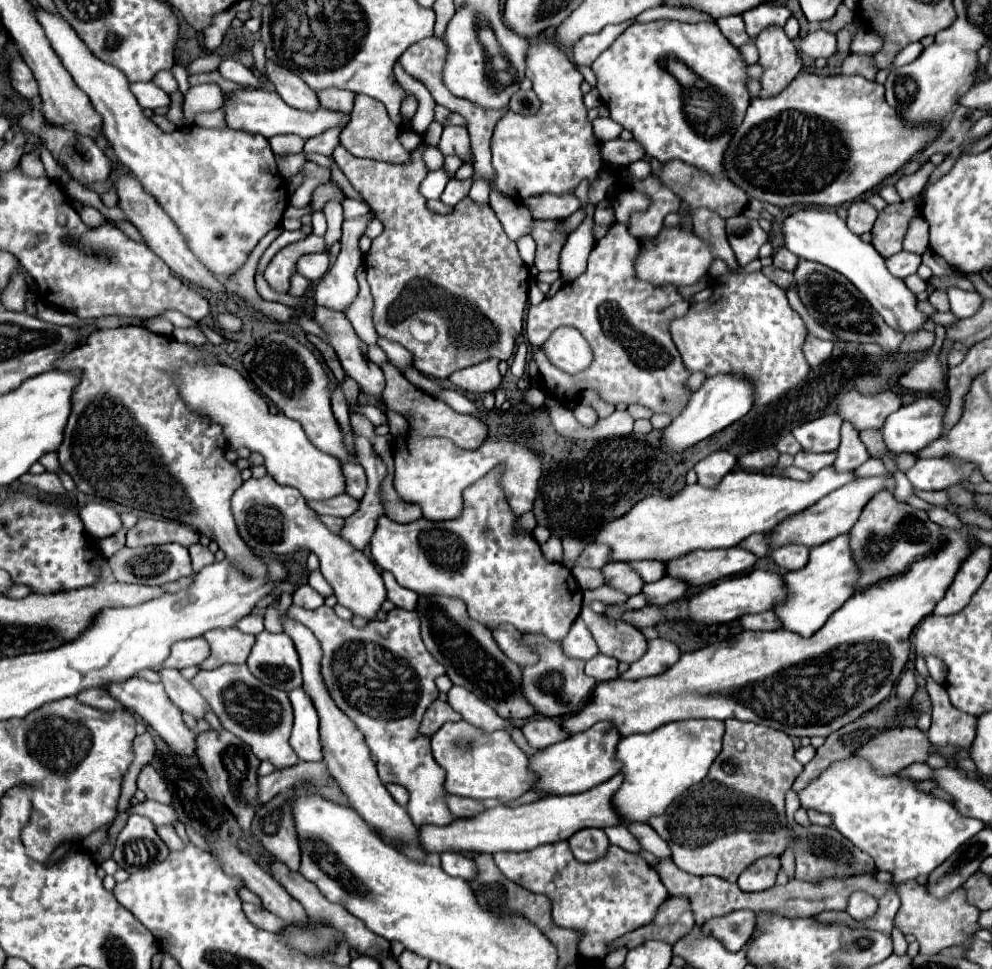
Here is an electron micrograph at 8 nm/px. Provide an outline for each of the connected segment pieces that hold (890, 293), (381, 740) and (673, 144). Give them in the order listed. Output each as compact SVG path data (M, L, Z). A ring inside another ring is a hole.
M806 206L799 212L783 220L785 246L799 256L801 260L821 262L835 272L843 274L855 288L867 298L867 302L879 312L879 316L897 332L911 334L923 330L927 316L917 308L917 296L905 286L903 280L897 280L885 268L885 258L859 236L855 236L845 220L841 220L835 210L825 210L819 206Z
M325 604L317 610L303 610L303 608L291 606L289 616L293 616L293 620L299 620L301 624L305 624L317 636L317 640L323 648L321 676L323 676L335 704L363 732L365 742L371 750L371 756L377 762L377 772L379 772L381 782L383 784L395 782L409 790L411 800L407 804L407 812L409 812L413 824L415 826L419 826L419 824L443 826L443 824L451 822L453 816L449 814L449 810L445 808L445 802L441 800L441 796L447 794L443 788L445 772L431 756L431 738L419 732L421 718L423 718L425 710L439 694L439 690L435 688L435 678L445 674L445 666L437 664L437 660L433 660L433 656L429 656L429 652L425 650L425 644L419 634L419 614L407 612L401 608L393 608L391 612L387 612L385 620L371 620L363 628L353 626L349 620L341 620L333 612L333 608L329 608Z
M657 20L631 24L603 54L599 54L591 68L597 76L601 102L609 108L611 118L629 130L651 158L659 162L681 160L709 174L721 172L721 152L725 152L731 130L741 124L751 96L747 90L747 62L739 48L725 40L715 22L685 24L677 20ZM669 56L683 62L691 72L727 96L733 108L727 132L707 140L689 124L683 114L683 88L665 68Z

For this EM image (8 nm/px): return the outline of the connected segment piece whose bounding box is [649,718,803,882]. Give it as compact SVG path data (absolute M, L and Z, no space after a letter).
M735 718L725 720L723 750L711 764L709 774L699 784L689 788L685 796L677 798L667 808L665 816L655 816L649 820L649 826L653 826L653 830L659 832L663 840L667 840L675 866L695 876L715 874L729 882L737 882L739 874L757 858L771 854L781 856L787 848L787 834L791 834L785 820L785 794L803 770L803 764L799 764L793 754L793 740L785 732Z

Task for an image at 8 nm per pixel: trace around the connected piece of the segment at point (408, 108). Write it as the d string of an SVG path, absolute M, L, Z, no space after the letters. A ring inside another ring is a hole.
M409 94L409 96L403 100L403 104L401 104L401 116L403 116L405 120L411 120L415 112L417 112L417 98L415 98L413 94Z

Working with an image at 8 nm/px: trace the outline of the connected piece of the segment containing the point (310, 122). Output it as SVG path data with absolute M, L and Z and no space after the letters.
M235 90L235 92L227 92L225 94L225 102L221 106L221 110L225 112L225 122L229 128L233 130L245 130L251 134L263 134L265 138L277 136L277 134L297 134L301 138L311 138L321 134L327 128L333 128L337 124L347 124L349 116L339 114L339 112L329 112L325 108L317 108L315 112L305 112L305 110L297 110L287 106L281 96L277 92L267 92L267 90Z

